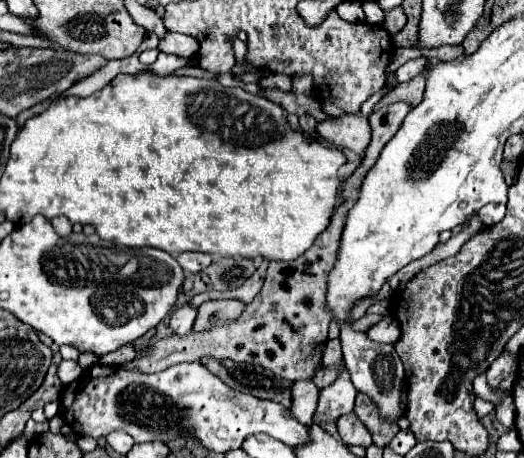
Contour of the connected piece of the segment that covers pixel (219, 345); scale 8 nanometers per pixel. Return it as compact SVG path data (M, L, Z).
M347 201L335 209L331 225L317 237L311 249L295 261L271 261L265 277L265 285L259 295L245 305L241 317L231 323L215 325L201 333L189 335L171 335L161 341L149 345L149 351L129 363L123 369L135 369L139 373L157 373L175 363L183 361L201 361L203 357L213 359L231 359L237 363L255 363L265 369L271 369L275 375L301 381L309 379L315 371L315 365L321 361L327 329L331 323L331 315L325 305L327 291L327 273L335 265L335 257L339 251L339 237L345 225L345 217L349 213Z

